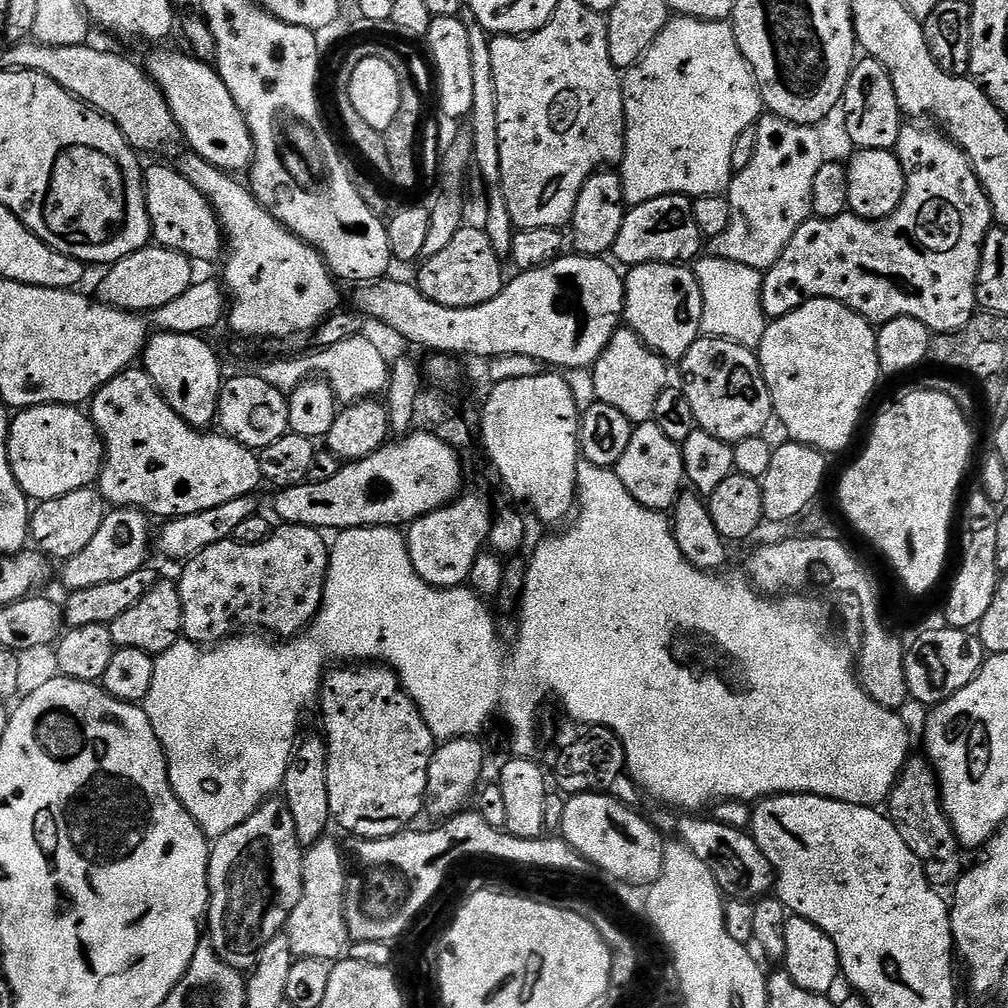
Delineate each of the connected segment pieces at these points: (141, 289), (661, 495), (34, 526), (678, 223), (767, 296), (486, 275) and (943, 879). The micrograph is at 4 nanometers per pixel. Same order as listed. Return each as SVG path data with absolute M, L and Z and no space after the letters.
M149 246L134 254L126 254L117 264L111 265L100 284L99 299L112 308L120 308L123 312L151 314L156 312L166 302L174 302L194 282L192 276L193 261L182 252L169 248Z
M653 419L633 427L630 446L626 446L614 470L618 478L622 478L622 486L626 486L628 493L642 506L656 512L667 513L686 484L680 445L670 442Z
M95 487L79 488L62 498L46 500L35 505L30 516L30 540L45 557L57 562L69 560L90 546L90 538L98 534L106 515L106 501Z
M682 195L659 196L650 202L633 204L625 211L622 230L618 230L618 238L614 242L611 255L616 256L617 265L624 264L623 266L687 265L701 255L700 243L702 243L702 237L698 230L698 221L694 218L692 200Z
M916 122L905 123L900 129L898 142L894 149L904 171L904 197L898 210L894 210L894 214L890 214L885 220L863 220L861 216L845 214L833 220L813 218L802 226L798 226L798 234L794 234L794 238L790 238L786 250L782 250L782 258L778 258L778 262L774 262L774 266L763 273L765 317L785 316L793 312L794 309L801 308L808 300L836 300L876 326L905 316L906 318L918 318L918 322L925 324L929 332L939 334L941 332L957 332L958 329L965 328L972 321L972 317L977 315L976 283L982 258L982 246L986 242L989 230L994 227L992 207L987 194L984 193L984 187L980 185L980 179L976 177L976 171L972 169L972 164L968 161L968 155L955 142L937 131L935 127L920 127L924 126Z
M483 227L460 228L454 238L434 257L425 259L419 265L420 273L414 277L414 283L430 302L438 302L438 306L465 308L466 306L482 306L482 302L490 302L490 298L498 298L504 289L506 275L502 258L490 246L490 238Z
M909 755L904 763L900 777L887 798L886 815L898 830L898 834L902 834L902 842L906 842L910 850L914 850L914 858L922 862L922 870L933 888L951 889L958 883L966 871L963 856L965 853L962 851L960 839L954 834L951 822L948 821L948 816L944 813L936 771L923 755Z

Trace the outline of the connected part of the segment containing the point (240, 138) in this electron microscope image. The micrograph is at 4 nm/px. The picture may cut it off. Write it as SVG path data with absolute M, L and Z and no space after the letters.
M152 52L148 56L146 71L152 81L160 87L170 110L174 114L174 122L178 122L183 143L196 155L201 156L206 162L218 166L229 174L240 174L252 163L252 135L248 129L246 118L242 110L234 102L230 90L226 90L226 82L222 82L219 72L210 64L203 64L196 57L184 52Z

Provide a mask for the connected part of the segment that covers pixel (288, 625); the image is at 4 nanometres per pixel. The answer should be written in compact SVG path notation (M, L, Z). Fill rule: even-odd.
M281 523L273 527L267 538L257 544L240 544L229 538L214 546L206 546L206 550L183 561L181 568L184 569L180 572L180 580L178 579L184 619L183 639L201 646L215 646L245 630L259 630L276 638L295 638L301 635L316 619L324 597L330 551L329 541L324 541L324 536L325 533L319 528Z

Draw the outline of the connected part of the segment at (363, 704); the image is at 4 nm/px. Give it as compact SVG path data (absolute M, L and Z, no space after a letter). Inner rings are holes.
M376 662L333 667L321 683L318 708L319 704L324 715L322 735L328 746L326 786L335 827L337 824L352 838L362 840L381 840L405 831L411 825L408 823L425 811L426 778L438 741L430 734L430 726L426 726L416 703L401 688L399 676Z

